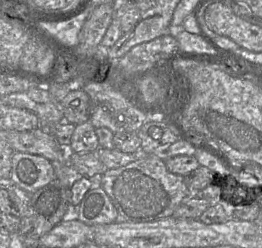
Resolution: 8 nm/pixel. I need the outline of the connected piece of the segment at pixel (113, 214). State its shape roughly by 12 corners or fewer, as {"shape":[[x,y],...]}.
{"shape":[[102,174],[73,216],[86,225],[110,224],[118,212],[102,188]]}

